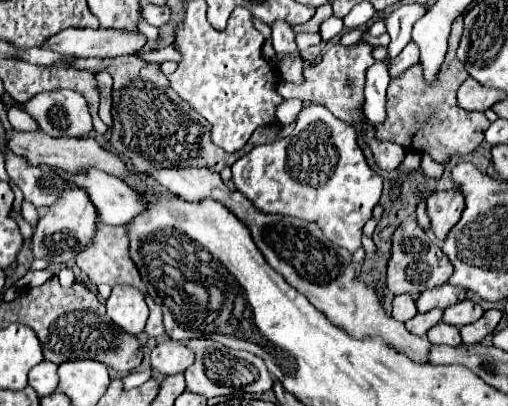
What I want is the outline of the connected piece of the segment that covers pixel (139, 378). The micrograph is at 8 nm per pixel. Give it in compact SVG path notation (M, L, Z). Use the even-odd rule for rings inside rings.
M148 370L148 372L132 372L132 374L124 376L124 378L122 378L122 382L124 382L124 390L136 388L136 386L144 384L148 378L150 378L150 370Z

